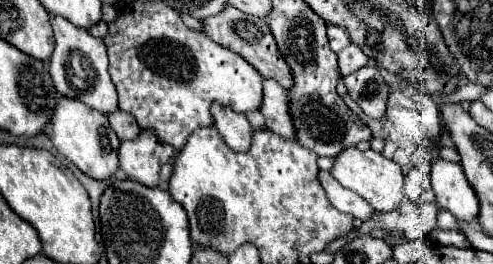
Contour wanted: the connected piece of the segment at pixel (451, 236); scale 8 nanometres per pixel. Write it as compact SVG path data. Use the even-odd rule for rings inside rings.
M435 229L431 233L431 239L439 245L457 245L457 247L471 247L469 239L459 233L459 231L445 231L445 229Z

